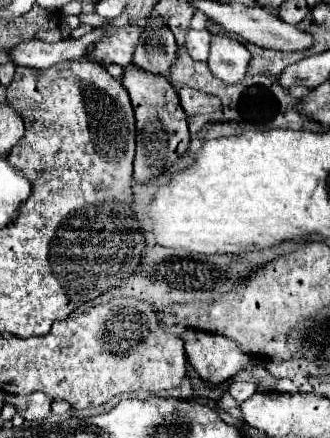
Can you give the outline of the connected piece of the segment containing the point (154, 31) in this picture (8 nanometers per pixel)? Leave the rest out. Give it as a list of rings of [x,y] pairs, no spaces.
[[[152,16],[146,20],[142,42],[138,42],[134,52],[134,66],[150,72],[166,76],[176,58],[176,40],[166,22],[162,18]]]

